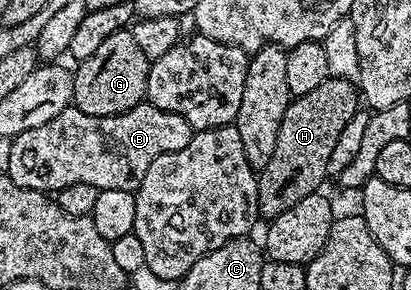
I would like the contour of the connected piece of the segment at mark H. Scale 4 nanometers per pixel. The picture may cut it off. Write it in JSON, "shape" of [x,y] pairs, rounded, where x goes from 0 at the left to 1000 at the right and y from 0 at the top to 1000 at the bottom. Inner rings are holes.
{"shape":[[[815,262],[779,283],[752,324],[708,341],[701,379],[691,379],[691,421],[681,421],[681,462],[672,462],[672,517],[662,517],[652,572],[625,597],[630,748],[669,759],[691,724],[786,645],[781,634],[798,617],[798,545],[808,545],[808,514],[856,393],[873,379],[873,307],[854,279]]]}

